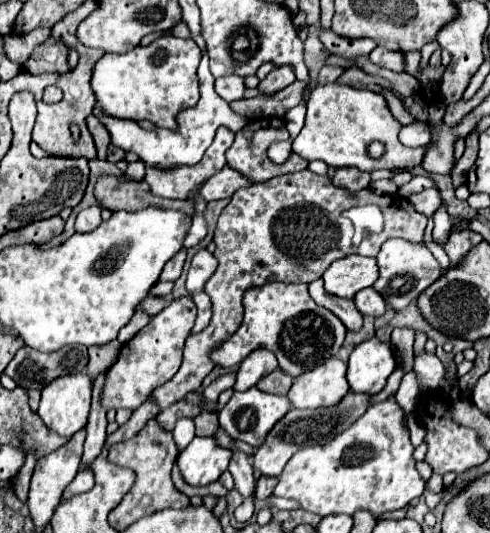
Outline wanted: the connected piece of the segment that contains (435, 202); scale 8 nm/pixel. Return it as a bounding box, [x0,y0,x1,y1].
[406,188,440,216]

